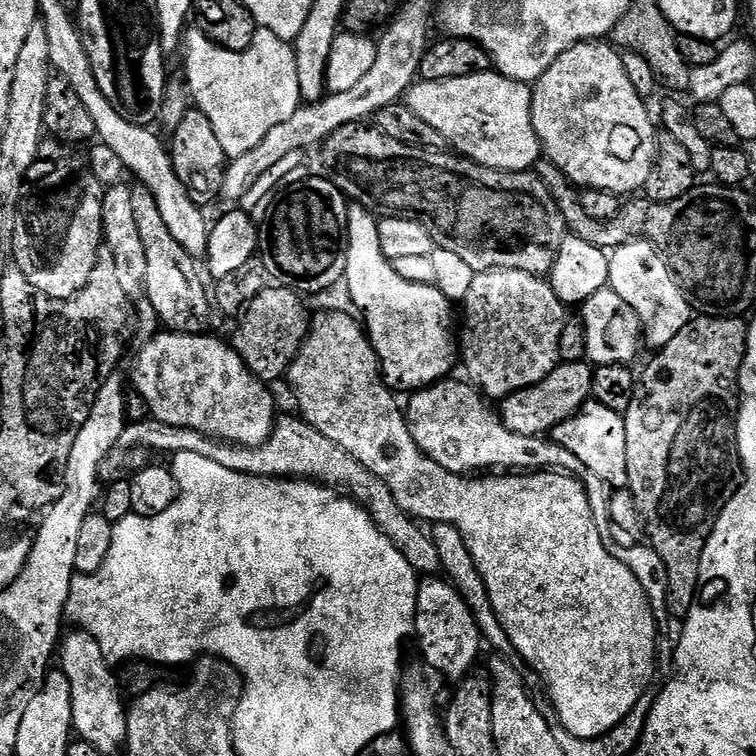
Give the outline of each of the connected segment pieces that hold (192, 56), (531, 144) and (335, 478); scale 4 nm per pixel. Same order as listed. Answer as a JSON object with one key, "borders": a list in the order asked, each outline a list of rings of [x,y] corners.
{"borders":[[[[192,26],[183,34],[183,79],[195,107],[214,126],[218,143],[231,158],[250,154],[274,126],[302,107],[298,90],[298,62],[293,45],[270,30],[257,27],[254,42],[245,52],[231,52],[206,38]]],[[[498,71],[446,82],[420,80],[409,88],[406,103],[426,126],[434,126],[445,142],[453,144],[459,155],[476,164],[499,172],[527,172],[541,159],[540,139],[532,121],[531,87]]],[[[281,415],[272,428],[270,438],[253,448],[241,444],[225,444],[198,430],[170,426],[151,418],[129,423],[124,429],[119,447],[128,448],[127,450],[153,448],[156,452],[168,452],[167,454],[198,454],[201,458],[210,458],[210,462],[218,462],[218,466],[238,474],[310,480],[326,488],[335,488],[337,492],[355,500],[368,511],[378,530],[382,530],[382,534],[386,534],[386,538],[390,538],[390,542],[398,546],[402,558],[410,562],[416,573],[435,576],[441,571],[438,546],[434,546],[431,535],[427,531],[423,532],[420,529],[423,527],[413,520],[410,514],[406,514],[402,506],[398,506],[394,494],[390,494],[390,486],[386,486],[382,478],[370,474],[370,470],[366,470],[366,466],[362,466],[362,462],[358,462],[354,454],[346,454],[346,450],[342,450],[338,442],[330,442],[326,434],[314,430],[314,426],[307,424],[299,415]]]]}

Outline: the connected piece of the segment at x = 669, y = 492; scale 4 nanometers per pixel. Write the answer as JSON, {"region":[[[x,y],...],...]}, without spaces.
{"region":[[[697,315],[689,320],[666,346],[655,353],[656,356],[644,368],[644,373],[639,373],[636,389],[634,390],[634,402],[630,402],[630,410],[622,413],[626,422],[626,470],[628,471],[628,488],[634,494],[638,502],[640,511],[640,522],[643,535],[647,543],[660,555],[662,562],[666,562],[668,571],[668,593],[666,602],[668,603],[668,616],[674,618],[683,618],[694,606],[696,593],[700,591],[700,559],[702,550],[730,498],[740,488],[742,479],[742,469],[740,466],[740,454],[736,451],[736,415],[740,413],[740,371],[744,355],[748,349],[748,326],[747,319],[738,316],[705,316]]]}

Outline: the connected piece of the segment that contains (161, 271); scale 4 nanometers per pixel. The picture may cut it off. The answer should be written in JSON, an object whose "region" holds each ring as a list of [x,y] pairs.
{"region":[[[136,182],[131,185],[130,202],[134,206],[134,219],[138,224],[138,238],[142,238],[142,247],[146,250],[146,278],[143,295],[150,306],[154,306],[157,321],[167,331],[204,334],[212,324],[214,304],[210,299],[210,288],[204,285],[200,277],[202,268],[197,257],[182,250],[182,245],[170,234],[162,213],[158,210],[158,202],[154,202],[154,194]]]}

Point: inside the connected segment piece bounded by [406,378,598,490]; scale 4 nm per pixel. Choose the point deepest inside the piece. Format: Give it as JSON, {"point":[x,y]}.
{"point":[451,422]}

